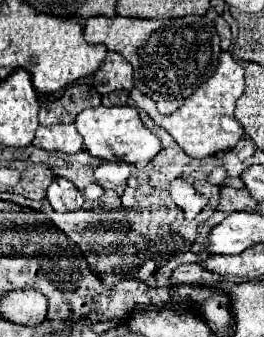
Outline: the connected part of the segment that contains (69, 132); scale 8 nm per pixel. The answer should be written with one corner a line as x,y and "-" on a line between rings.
74,124
40,126
36,132
36,144
44,150
58,150
66,154
74,154
84,148
80,134
74,130

